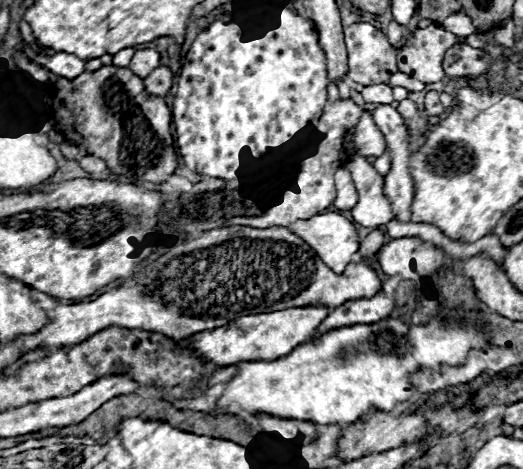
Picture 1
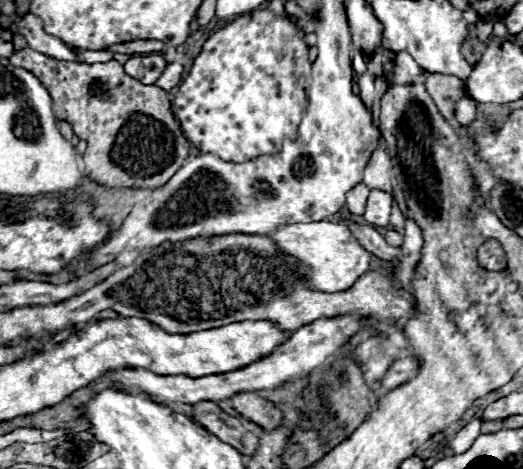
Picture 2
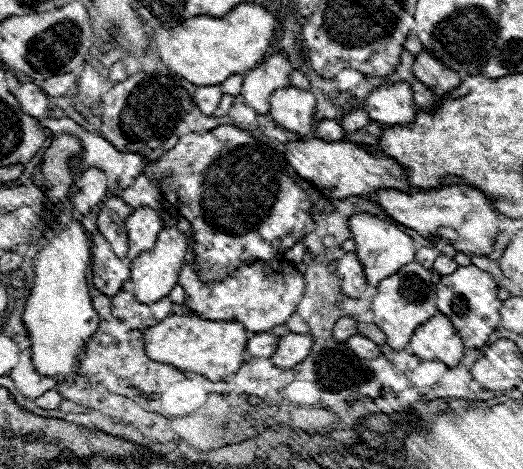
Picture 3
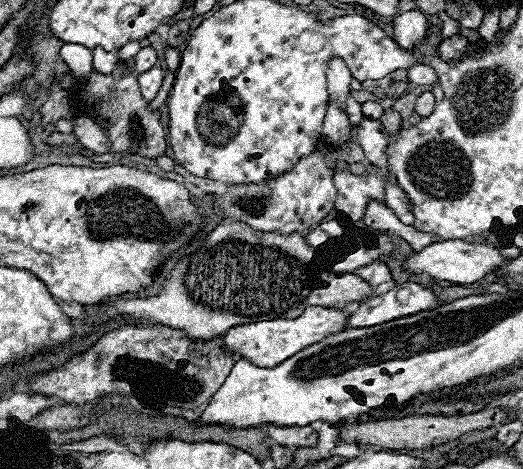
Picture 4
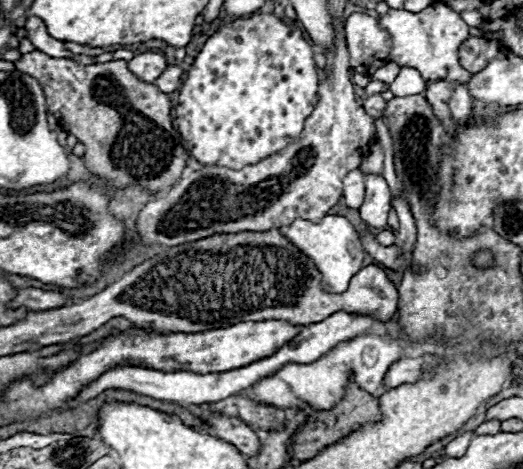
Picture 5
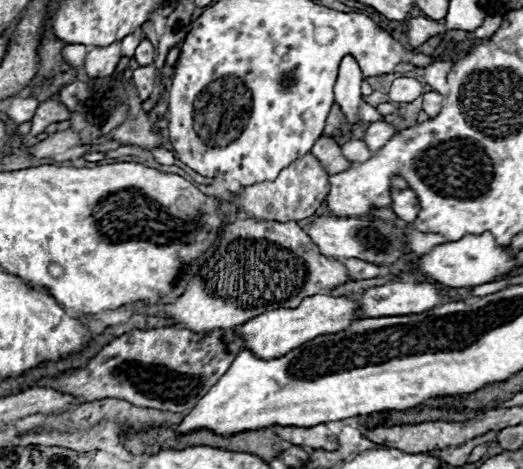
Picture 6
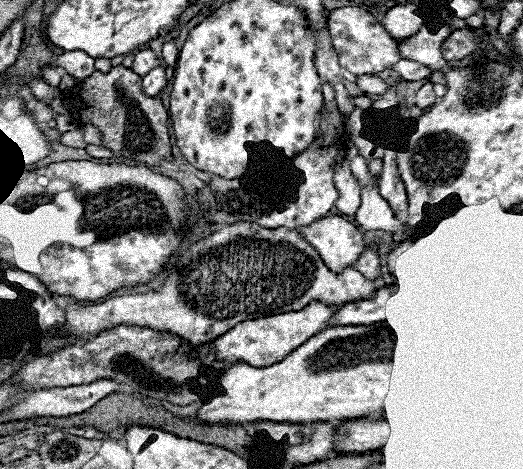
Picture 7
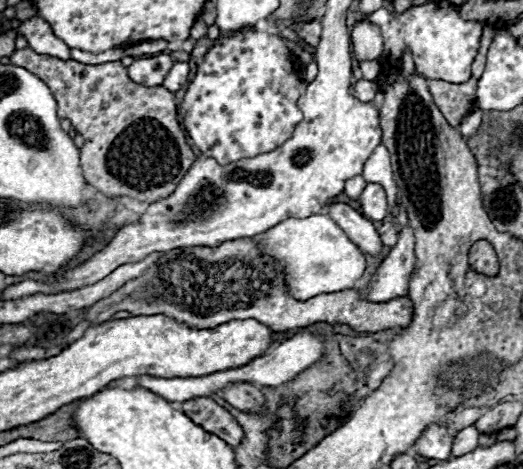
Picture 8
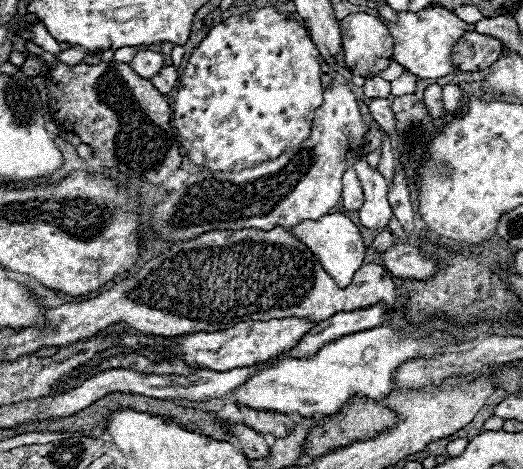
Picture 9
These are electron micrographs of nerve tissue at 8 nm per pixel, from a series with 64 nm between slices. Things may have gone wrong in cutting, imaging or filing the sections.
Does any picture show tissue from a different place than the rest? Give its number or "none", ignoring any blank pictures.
3

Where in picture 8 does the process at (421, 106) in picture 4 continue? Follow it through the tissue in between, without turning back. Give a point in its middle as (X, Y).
(456, 101)

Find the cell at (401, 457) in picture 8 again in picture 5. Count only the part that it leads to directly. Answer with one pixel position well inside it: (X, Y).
(406, 468)

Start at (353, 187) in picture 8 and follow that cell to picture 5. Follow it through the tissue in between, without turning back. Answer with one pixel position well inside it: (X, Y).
(354, 183)

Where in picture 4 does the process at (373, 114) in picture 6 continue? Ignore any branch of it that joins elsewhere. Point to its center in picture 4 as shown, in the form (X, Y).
(353, 109)

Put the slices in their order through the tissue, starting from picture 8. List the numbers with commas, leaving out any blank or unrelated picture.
8, 2, 5, 9, 1, 7, 4, 6

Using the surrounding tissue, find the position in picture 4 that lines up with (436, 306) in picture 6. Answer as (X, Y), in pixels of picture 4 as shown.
(448, 301)

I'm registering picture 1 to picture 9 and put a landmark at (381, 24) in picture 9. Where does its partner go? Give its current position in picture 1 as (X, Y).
(383, 34)

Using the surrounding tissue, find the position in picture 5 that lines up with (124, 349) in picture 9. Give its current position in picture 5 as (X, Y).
(124, 349)

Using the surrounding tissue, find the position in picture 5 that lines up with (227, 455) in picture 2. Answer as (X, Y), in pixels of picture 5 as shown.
(223, 453)

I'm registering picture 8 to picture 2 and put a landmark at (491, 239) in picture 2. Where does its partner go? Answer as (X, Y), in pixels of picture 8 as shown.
(483, 242)

